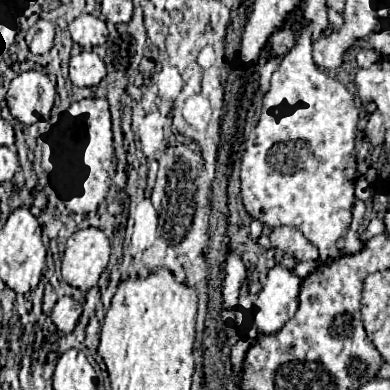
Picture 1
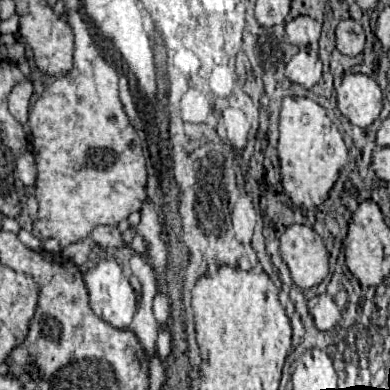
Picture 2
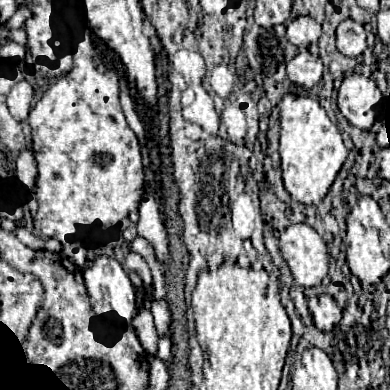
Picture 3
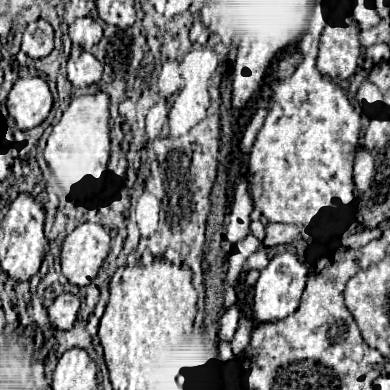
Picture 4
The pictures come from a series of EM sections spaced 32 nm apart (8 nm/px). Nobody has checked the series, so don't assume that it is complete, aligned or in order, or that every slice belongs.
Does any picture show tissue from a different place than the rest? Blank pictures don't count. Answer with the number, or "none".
none

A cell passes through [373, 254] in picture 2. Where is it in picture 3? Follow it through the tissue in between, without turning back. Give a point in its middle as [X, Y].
[371, 246]

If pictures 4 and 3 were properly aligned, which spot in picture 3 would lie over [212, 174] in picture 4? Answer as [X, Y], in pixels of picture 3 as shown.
[177, 174]

